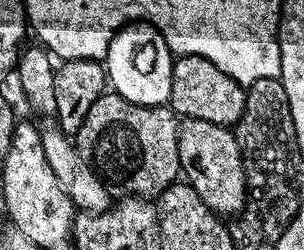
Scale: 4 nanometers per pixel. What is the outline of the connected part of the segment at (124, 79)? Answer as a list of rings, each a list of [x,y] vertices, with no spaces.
[[[131,23],[114,34],[104,58],[108,85],[137,105],[164,105],[172,95],[172,67],[175,54],[171,53],[164,35],[154,25]]]

